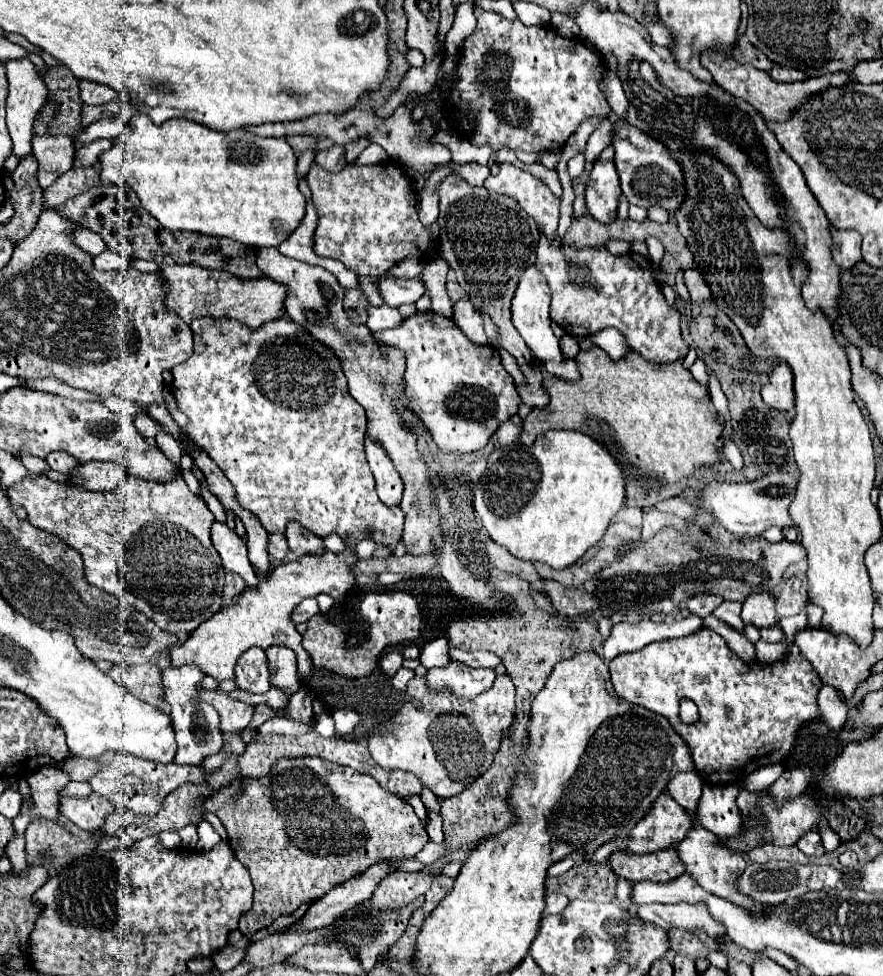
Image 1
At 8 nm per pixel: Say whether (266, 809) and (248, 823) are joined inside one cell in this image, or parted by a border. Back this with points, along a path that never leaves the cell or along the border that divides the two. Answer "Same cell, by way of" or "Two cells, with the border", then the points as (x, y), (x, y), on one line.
Same cell, by way of (257, 818)

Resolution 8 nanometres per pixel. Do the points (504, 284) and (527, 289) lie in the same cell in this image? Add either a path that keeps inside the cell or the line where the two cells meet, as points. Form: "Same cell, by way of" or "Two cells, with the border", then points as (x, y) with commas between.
Two cells, with the border (533, 358), (532, 352), (528, 349), (526, 342), (512, 323), (510, 307), (516, 287), (524, 271), (534, 264)

